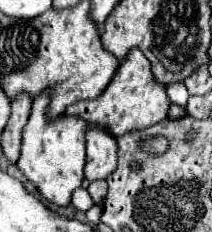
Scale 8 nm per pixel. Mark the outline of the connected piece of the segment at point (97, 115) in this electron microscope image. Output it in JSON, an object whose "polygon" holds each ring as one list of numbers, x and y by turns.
{"polygon":[[132,48,132,52,120,62,108,88,94,100,78,100,70,104,66,108,66,114,80,116,88,120,88,124,102,124,114,136,120,136,122,132,146,128,164,120,168,114,168,108,170,108,170,98,166,94,166,84,158,82,152,76,150,62,146,60,146,56,138,48]]}

